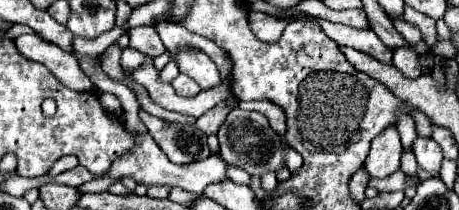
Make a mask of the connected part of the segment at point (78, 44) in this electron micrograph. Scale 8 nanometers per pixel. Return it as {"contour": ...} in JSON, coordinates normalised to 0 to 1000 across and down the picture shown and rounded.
{"contour":[[[248,119],[240,148],[227,148],[222,167],[205,176],[205,186],[183,186],[183,176],[161,176],[161,233],[200,271],[214,271],[240,205],[257,195],[257,176],[270,157],[266,129]]]}

